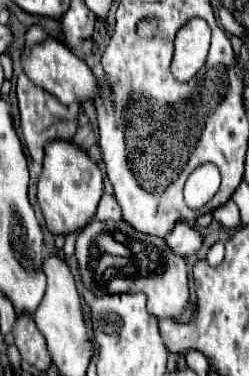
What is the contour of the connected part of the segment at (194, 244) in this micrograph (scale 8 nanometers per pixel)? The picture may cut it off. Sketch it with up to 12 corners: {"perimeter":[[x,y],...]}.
{"perimeter":[[175,224],[165,244],[179,256],[197,254],[203,236],[189,224]]}

